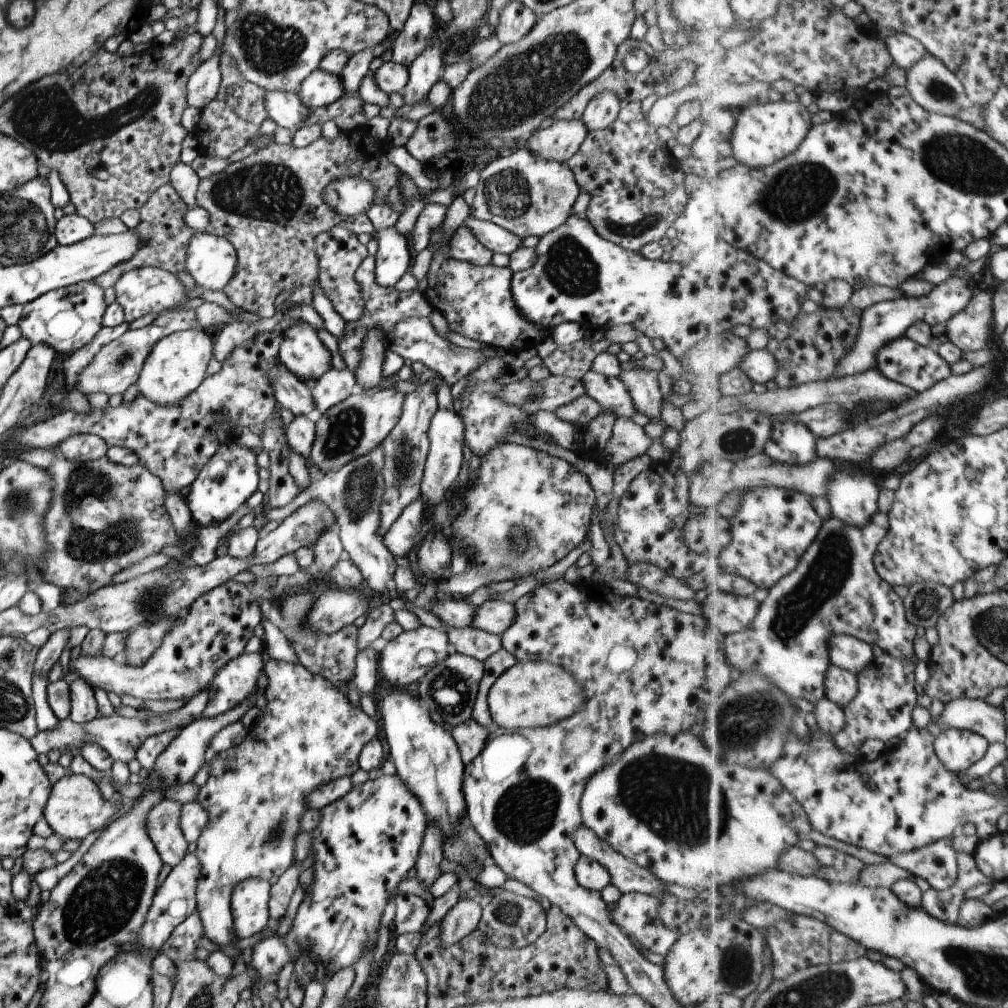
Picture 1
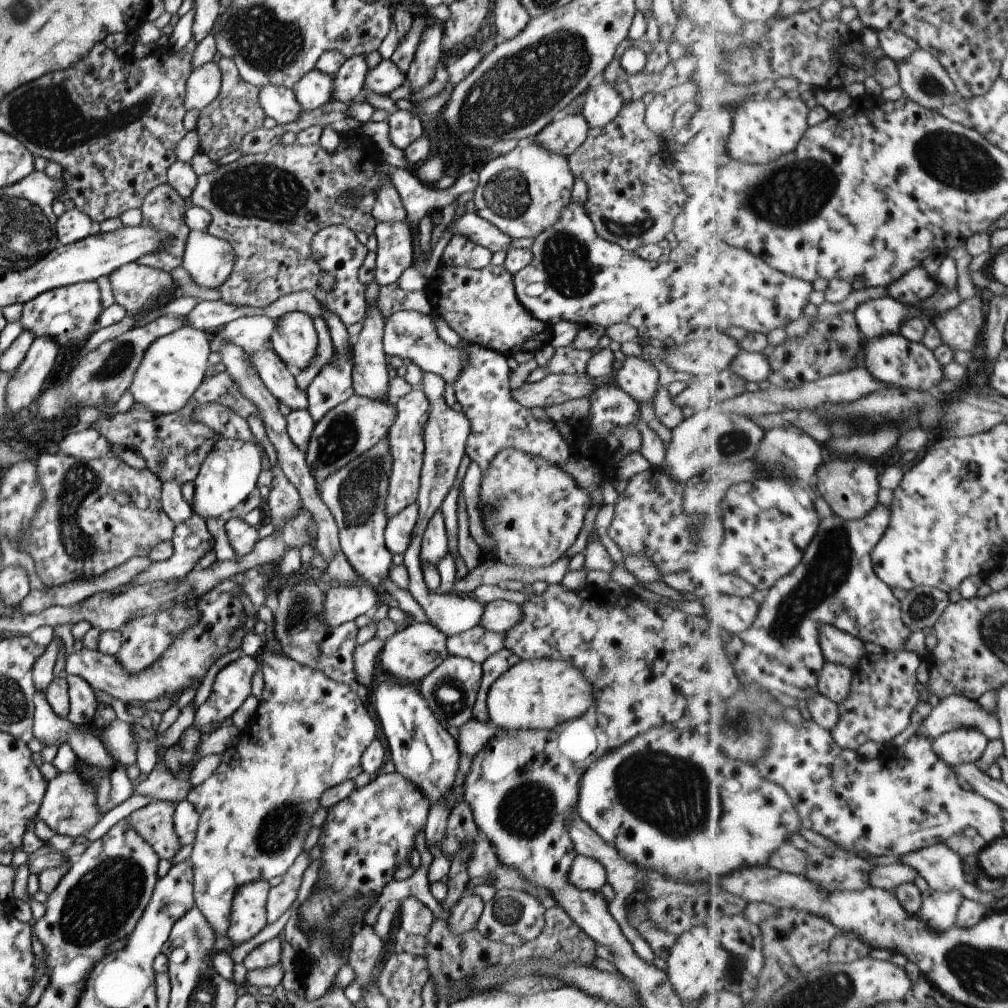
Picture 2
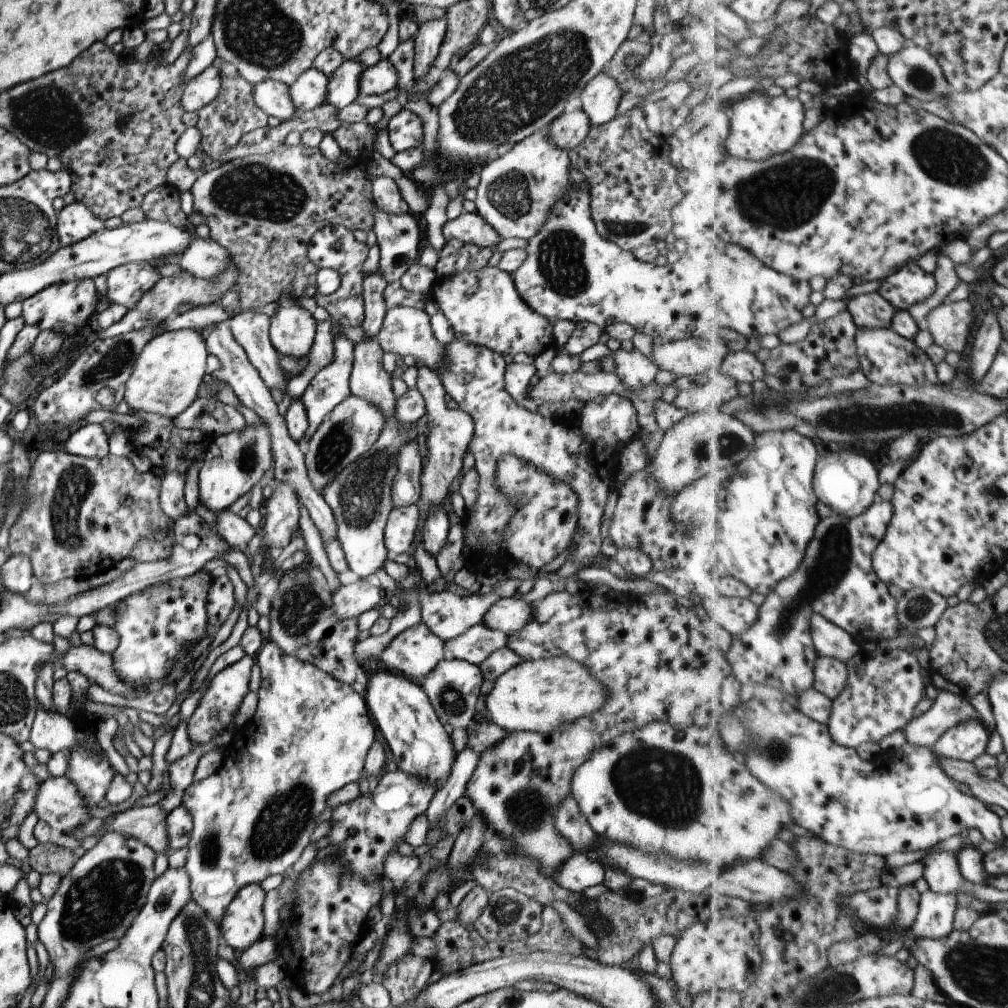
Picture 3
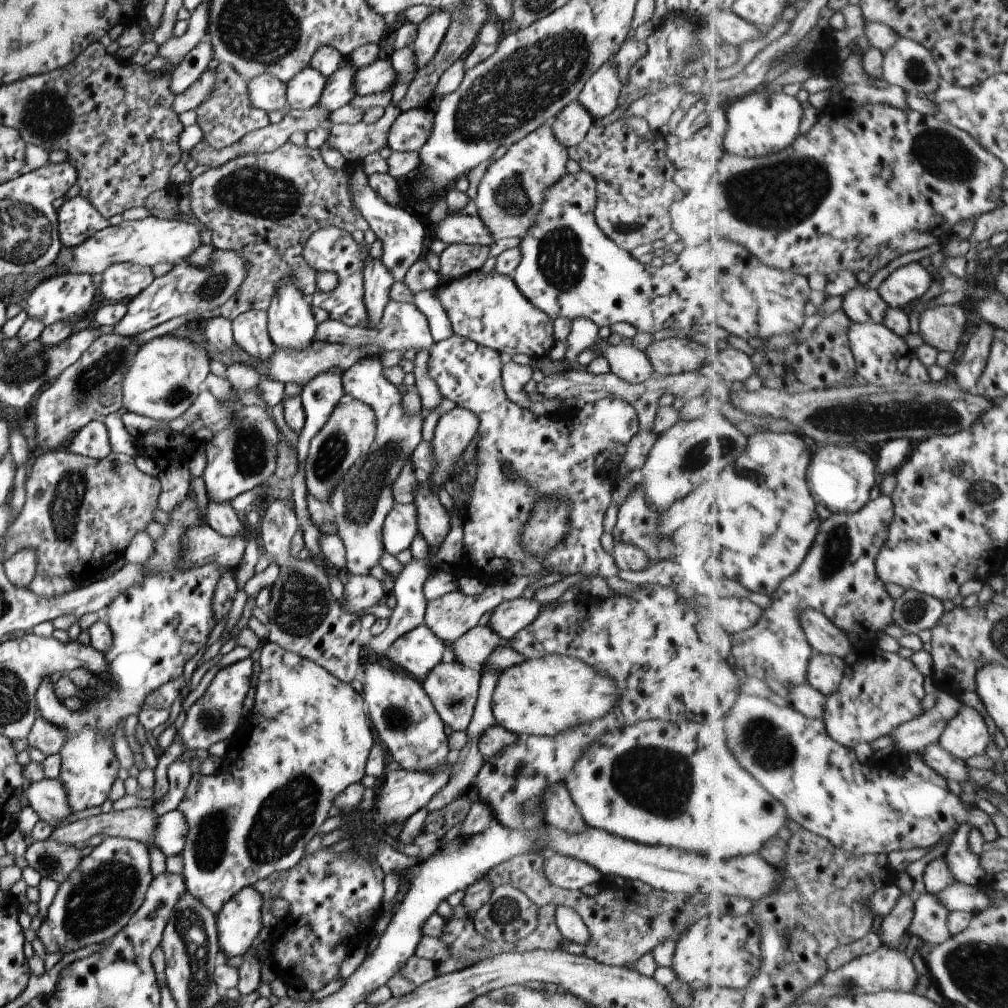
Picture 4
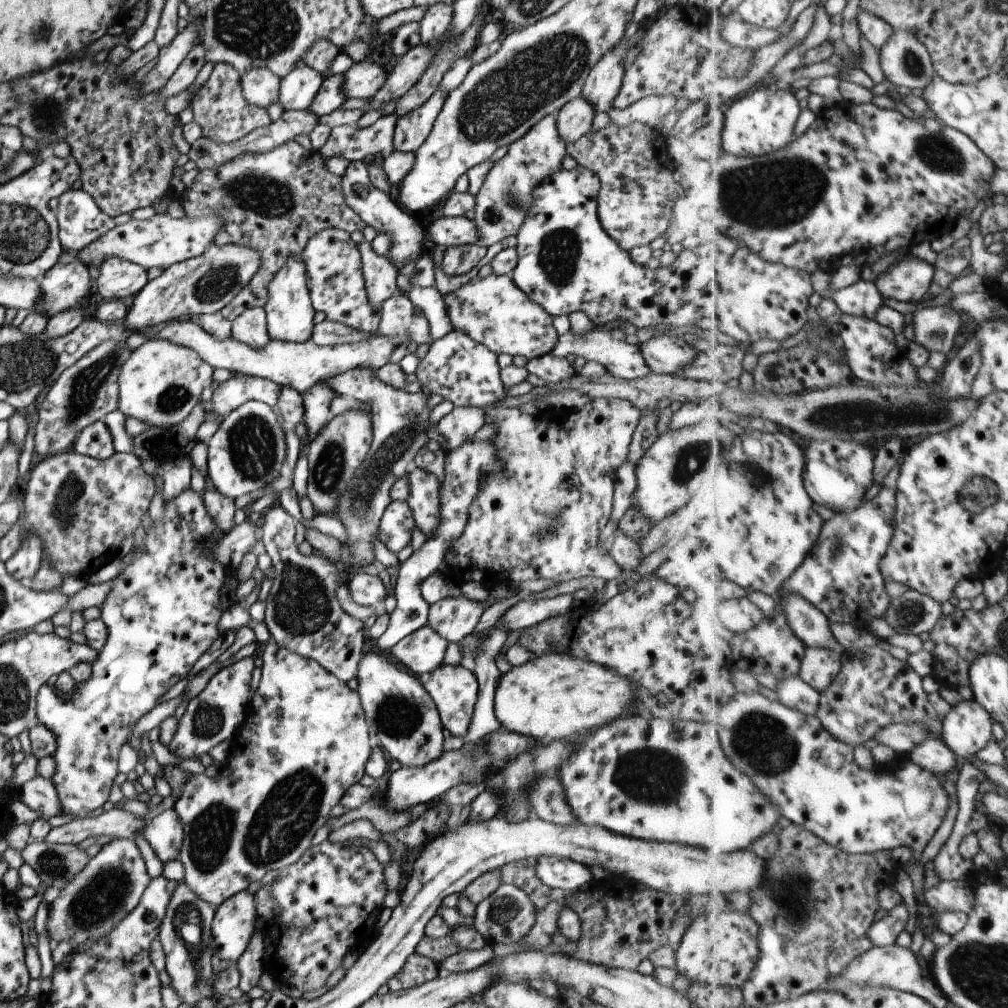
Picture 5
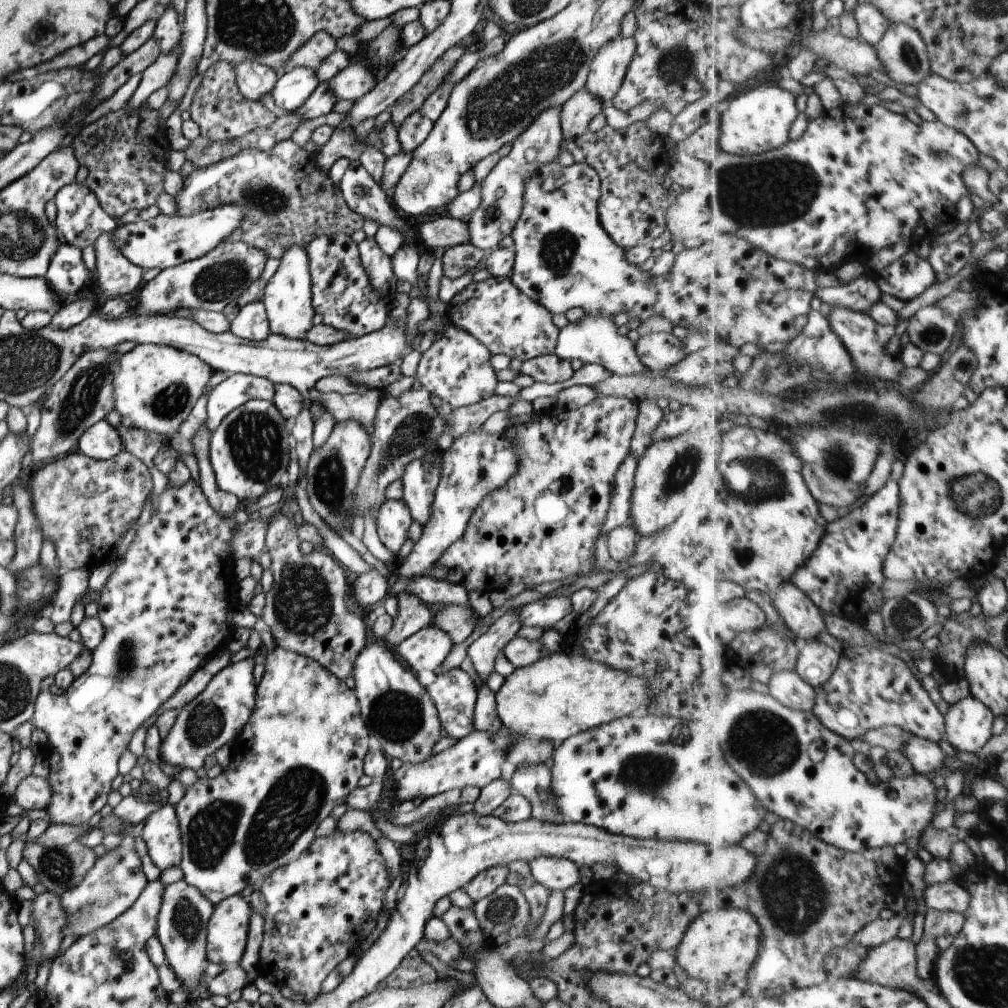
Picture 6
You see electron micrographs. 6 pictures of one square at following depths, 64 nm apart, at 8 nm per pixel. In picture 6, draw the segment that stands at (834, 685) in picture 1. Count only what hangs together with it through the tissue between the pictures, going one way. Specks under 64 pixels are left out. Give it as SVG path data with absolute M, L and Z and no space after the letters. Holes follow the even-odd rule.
M819 640L801 641L800 649L802 654L797 671L816 689L822 688L838 672L842 658L841 651Z

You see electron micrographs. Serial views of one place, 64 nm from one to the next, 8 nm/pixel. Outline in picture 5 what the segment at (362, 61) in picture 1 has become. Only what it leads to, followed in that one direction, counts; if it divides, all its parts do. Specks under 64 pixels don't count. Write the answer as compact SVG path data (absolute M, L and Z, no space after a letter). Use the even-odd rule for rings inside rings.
M344 74L324 77L320 90L314 96L310 108L307 108L308 112L320 117L323 114L330 114L330 112L341 108L342 104L348 99L348 96L344 94L342 82L344 82Z

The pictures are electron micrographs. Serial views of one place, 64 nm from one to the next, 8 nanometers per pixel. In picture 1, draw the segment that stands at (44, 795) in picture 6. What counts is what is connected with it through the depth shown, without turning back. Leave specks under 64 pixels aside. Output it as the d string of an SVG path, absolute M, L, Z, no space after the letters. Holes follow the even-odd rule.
M69 773L52 785L43 817L50 824L53 832L59 834L64 841L72 839L83 841L90 834L100 832L124 803L125 799L119 796L105 800L98 785L91 778Z

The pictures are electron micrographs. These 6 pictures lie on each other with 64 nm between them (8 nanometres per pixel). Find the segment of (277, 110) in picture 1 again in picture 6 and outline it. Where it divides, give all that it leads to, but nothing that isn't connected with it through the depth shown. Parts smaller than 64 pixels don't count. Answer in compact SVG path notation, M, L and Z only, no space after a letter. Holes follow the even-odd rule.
M241 62L233 65L240 92L254 102L260 102L267 94L272 94L278 75L275 70L259 62Z

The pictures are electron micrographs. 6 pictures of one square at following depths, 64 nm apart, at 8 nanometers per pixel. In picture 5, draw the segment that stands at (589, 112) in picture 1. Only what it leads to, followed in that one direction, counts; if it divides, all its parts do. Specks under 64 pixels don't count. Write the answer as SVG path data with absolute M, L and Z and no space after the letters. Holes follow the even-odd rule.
M631 41L621 42L614 50L604 54L604 58L592 66L587 76L581 95L594 106L598 114L608 112L613 107L625 75L624 56L632 44Z

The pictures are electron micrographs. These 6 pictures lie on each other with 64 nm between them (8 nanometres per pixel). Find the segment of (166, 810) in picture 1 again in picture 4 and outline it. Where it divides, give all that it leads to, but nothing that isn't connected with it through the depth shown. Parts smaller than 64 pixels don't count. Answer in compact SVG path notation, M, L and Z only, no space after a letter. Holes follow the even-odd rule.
M131 807L122 809L121 811L112 809L108 813L101 813L98 816L84 818L67 825L62 824L59 827L55 827L49 839L57 843L73 845L78 844L78 842L86 842L90 840L92 836L98 836L98 834L102 836L102 834L104 834L104 836L108 837L134 839L146 846L156 848L156 846L154 846L156 826L158 826L158 816L156 816L154 810L140 807Z

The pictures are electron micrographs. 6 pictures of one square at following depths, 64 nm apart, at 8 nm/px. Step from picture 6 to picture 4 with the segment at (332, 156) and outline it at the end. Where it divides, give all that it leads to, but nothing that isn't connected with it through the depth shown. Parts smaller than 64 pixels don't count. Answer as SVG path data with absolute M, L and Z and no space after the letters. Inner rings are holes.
M390 103L384 108L383 116L372 124L333 125L327 138L328 146L336 148L348 163L362 162L369 154L379 155L388 147L388 132L400 113L397 104Z

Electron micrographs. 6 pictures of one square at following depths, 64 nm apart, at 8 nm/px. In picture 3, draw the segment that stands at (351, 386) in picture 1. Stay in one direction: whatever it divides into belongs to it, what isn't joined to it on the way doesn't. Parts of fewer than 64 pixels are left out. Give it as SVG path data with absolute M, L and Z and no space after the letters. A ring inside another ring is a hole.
M332 334L332 336L334 345L332 362L328 364L328 366L324 366L324 368L312 378L310 384L308 384L308 388L306 388L304 394L302 394L302 402L306 409L308 422L310 422L310 426L308 426L304 438L297 442L304 453L306 453L308 442L312 434L318 430L318 426L322 424L322 420L324 420L340 402L346 400L346 398L351 395L350 373L352 372L353 365L353 344L346 336L340 336L340 334Z

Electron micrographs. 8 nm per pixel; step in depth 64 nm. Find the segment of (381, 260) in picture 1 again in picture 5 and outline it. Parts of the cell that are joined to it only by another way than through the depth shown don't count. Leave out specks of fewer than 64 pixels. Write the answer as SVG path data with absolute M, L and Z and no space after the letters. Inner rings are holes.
M352 161L342 175L342 192L346 198L346 204L360 215L364 222L374 228L377 234L390 234L392 236L392 248L388 252L388 260L394 264L398 271L397 288L398 290L409 291L411 289L410 279L400 272L400 269L416 260L421 255L424 242L425 231L421 229L416 216L404 212L394 203L394 197L384 194L370 182L367 166L360 161Z

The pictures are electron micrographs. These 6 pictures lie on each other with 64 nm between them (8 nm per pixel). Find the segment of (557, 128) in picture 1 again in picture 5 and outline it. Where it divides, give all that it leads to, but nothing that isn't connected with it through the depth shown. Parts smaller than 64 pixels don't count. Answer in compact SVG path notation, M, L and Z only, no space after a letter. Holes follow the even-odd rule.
M582 95L564 104L556 114L556 128L560 138L565 143L580 140L591 130L592 120L596 114L594 106L586 98L582 98Z

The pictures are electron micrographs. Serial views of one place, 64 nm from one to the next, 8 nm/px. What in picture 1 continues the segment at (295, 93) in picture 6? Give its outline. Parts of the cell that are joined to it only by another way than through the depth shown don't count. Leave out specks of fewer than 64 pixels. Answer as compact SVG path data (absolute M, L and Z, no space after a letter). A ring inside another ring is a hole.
M320 68L302 82L298 92L302 104L312 110L336 102L343 94L342 78Z

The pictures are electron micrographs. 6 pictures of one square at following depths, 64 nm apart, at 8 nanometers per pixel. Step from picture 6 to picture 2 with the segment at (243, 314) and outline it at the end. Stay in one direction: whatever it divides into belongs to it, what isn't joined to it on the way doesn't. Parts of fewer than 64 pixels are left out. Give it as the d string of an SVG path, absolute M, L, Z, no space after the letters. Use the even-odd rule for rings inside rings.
M265 315L237 318L219 330L220 338L236 344L236 346L246 350L246 354L250 354L252 364L254 364L262 382L279 402L286 404L291 410L307 410L308 396L306 392L298 390L298 386L296 386L297 378L293 376L282 359L274 352L271 344L271 334L276 328L276 320L278 318L270 318Z

